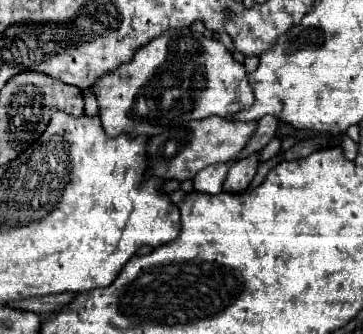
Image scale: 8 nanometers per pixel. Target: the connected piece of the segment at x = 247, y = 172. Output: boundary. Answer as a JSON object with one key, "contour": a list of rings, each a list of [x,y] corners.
{"contour":[[[260,151],[252,153],[250,157],[244,157],[242,161],[232,163],[228,177],[226,177],[226,183],[224,183],[224,191],[242,193],[250,185],[250,181],[254,179],[260,165],[262,165],[260,163]]]}

